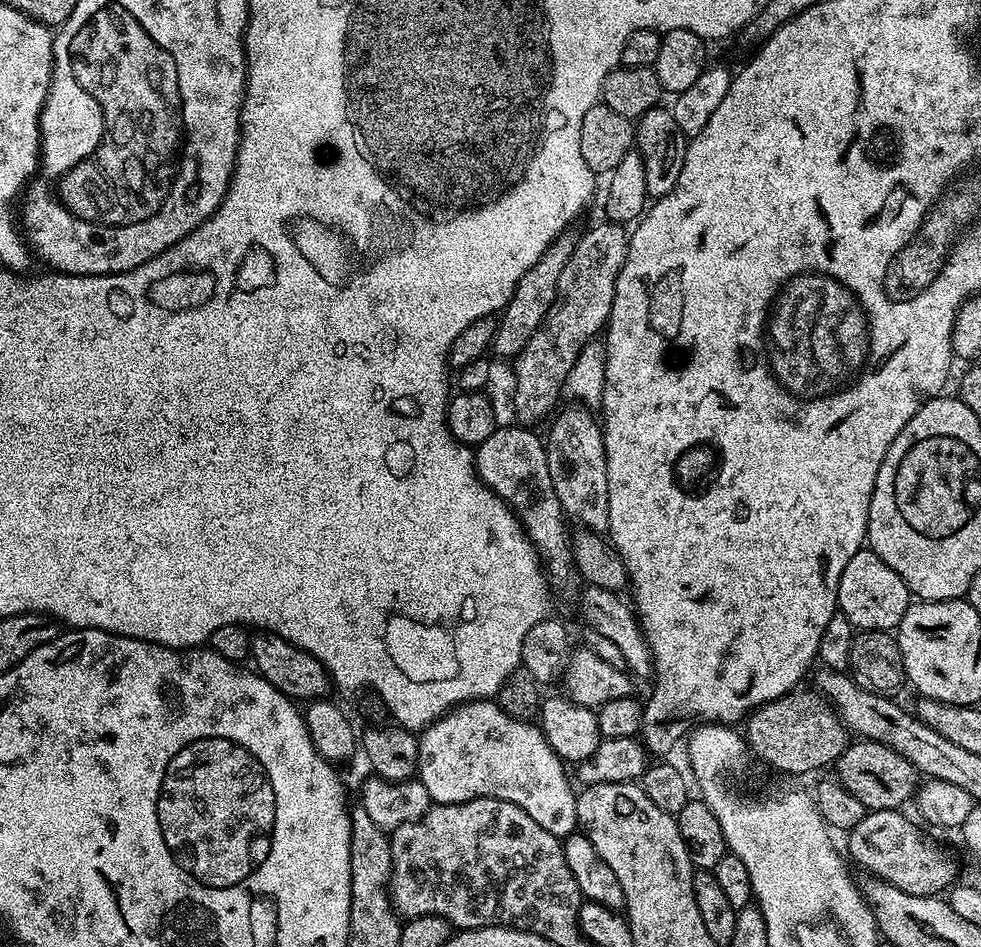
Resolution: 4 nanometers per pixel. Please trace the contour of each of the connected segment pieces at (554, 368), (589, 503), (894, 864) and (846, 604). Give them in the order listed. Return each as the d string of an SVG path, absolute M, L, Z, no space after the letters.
M611 222L596 224L577 239L574 254L558 278L557 298L544 324L515 357L516 385L512 388L512 408L521 425L536 426L543 416L553 415L552 407L562 400L564 382L585 344L605 331L616 293L618 274L626 262L629 233Z
M572 407L576 408L566 409L551 421L552 429L546 435L550 479L565 515L580 523L577 525L583 529L600 534L607 531L609 524L604 430L584 413L587 411L583 407Z
M895 808L865 811L862 822L847 829L847 855L850 860L852 855L851 863L861 864L865 873L898 886L898 890L906 890L906 894L940 896L957 883L956 860L946 849L939 848L915 819L907 820L904 814Z
M865 546L846 562L842 578L838 582L836 606L839 615L851 622L853 629L866 632L886 632L899 628L910 603L910 593L906 582L878 558L872 549Z

